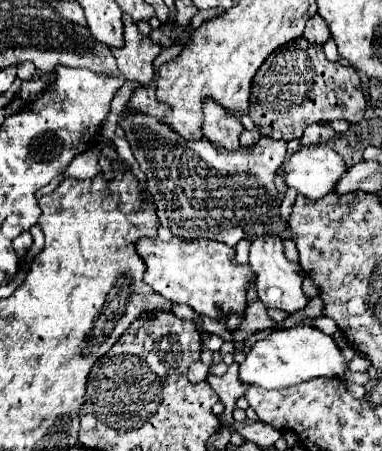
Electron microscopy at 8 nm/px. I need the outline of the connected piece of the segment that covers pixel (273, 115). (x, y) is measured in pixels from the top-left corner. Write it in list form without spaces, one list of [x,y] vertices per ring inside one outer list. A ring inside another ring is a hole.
[[[306,38],[292,40],[290,44],[284,44],[278,48],[278,52],[272,52],[262,68],[256,72],[252,82],[252,94],[250,94],[250,118],[260,128],[260,132],[272,140],[294,140],[300,138],[304,128],[314,122],[334,122],[334,120],[346,120],[350,124],[360,122],[366,110],[366,98],[360,90],[360,78],[354,68],[334,64],[326,60],[322,46],[310,44]]]

